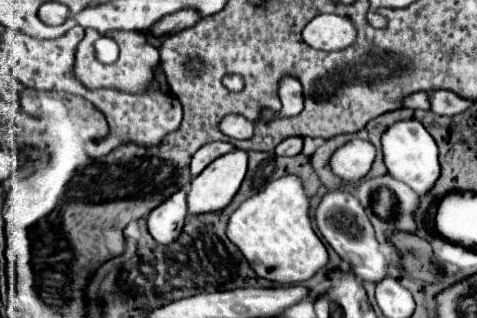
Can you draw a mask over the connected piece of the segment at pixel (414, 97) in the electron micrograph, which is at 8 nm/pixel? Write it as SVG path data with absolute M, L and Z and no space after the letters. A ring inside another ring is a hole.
M420 91L420 93L412 93L408 95L408 99L404 99L404 107L410 107L410 109L430 109L430 95L426 91Z

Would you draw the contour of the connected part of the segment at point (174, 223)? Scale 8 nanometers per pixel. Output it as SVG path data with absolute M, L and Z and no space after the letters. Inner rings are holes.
M186 189L176 191L172 199L166 199L160 207L156 207L148 217L148 231L160 245L174 243L184 229L184 221L188 215Z

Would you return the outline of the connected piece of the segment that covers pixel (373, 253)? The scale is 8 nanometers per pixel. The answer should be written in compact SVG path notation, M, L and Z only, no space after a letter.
M328 191L316 211L316 223L322 233L322 237L330 243L330 247L352 267L352 273L362 281L378 283L386 277L386 259L378 249L378 241L372 229L372 223L350 191Z

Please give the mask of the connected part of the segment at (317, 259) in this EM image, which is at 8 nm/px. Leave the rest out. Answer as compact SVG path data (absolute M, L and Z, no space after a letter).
M284 175L246 199L230 217L226 233L260 277L282 285L304 283L328 263L328 251L312 227L310 195L298 175Z

